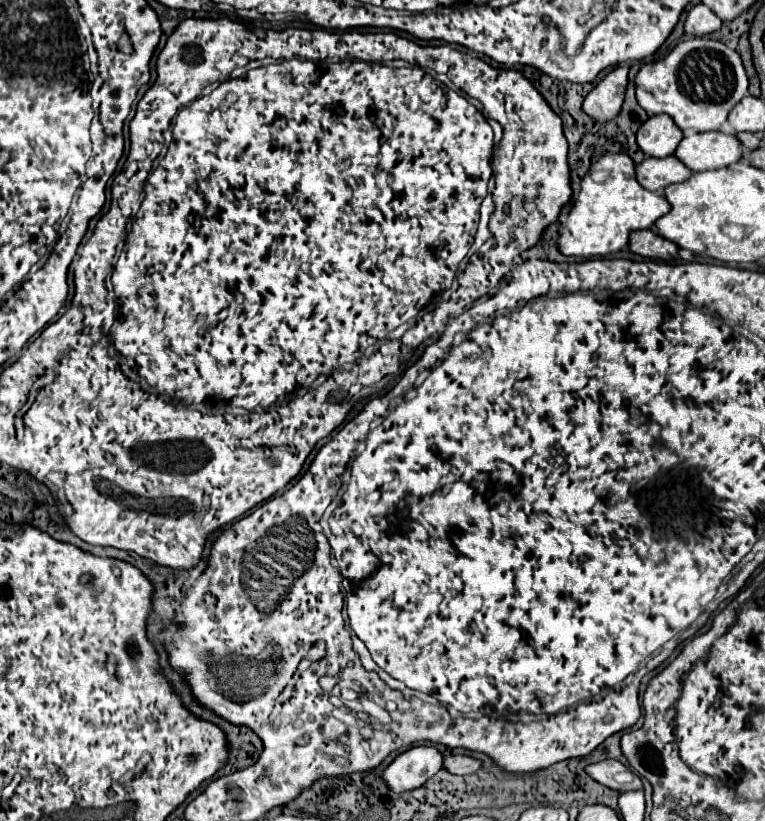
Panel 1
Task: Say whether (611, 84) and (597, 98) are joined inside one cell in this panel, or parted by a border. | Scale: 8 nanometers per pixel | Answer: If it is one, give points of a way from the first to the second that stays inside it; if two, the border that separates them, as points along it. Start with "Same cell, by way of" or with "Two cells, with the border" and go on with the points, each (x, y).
Same cell, by way of (604, 91)

